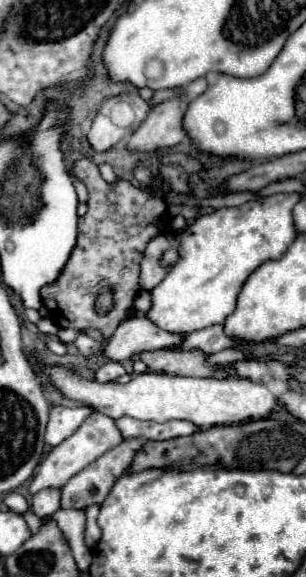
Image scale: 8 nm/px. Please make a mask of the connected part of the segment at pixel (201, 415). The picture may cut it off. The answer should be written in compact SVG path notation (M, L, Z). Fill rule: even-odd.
M31 353L27 357L35 375L45 375L49 383L71 401L87 405L107 417L135 417L135 419L149 419L157 423L165 423L171 419L185 419L195 423L201 429L213 425L233 425L247 419L267 417L277 405L275 395L263 385L249 379L197 379L197 377L179 377L167 373L143 373L135 375L129 383L121 385L115 381L101 383L93 377L83 377L77 373L73 365L55 365L45 363L39 353Z

